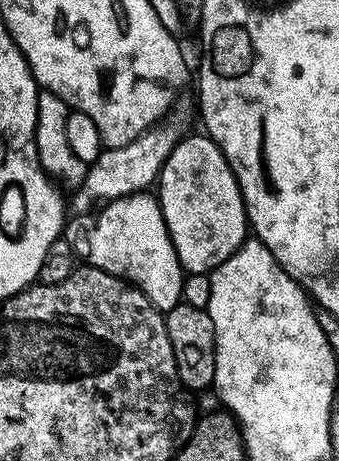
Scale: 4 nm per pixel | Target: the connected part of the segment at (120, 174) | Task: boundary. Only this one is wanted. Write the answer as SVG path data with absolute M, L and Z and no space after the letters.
M177 99L172 111L164 117L162 126L149 128L134 142L126 142L126 146L105 147L104 153L96 161L91 161L80 188L71 193L71 211L73 208L76 212L90 211L89 213L91 213L97 206L103 205L113 197L129 196L135 192L151 189L151 184L153 187L159 181L162 166L166 162L166 158L170 158L174 146L189 135L191 128L188 127L192 124L194 104L193 101L191 104L190 101L184 99Z

